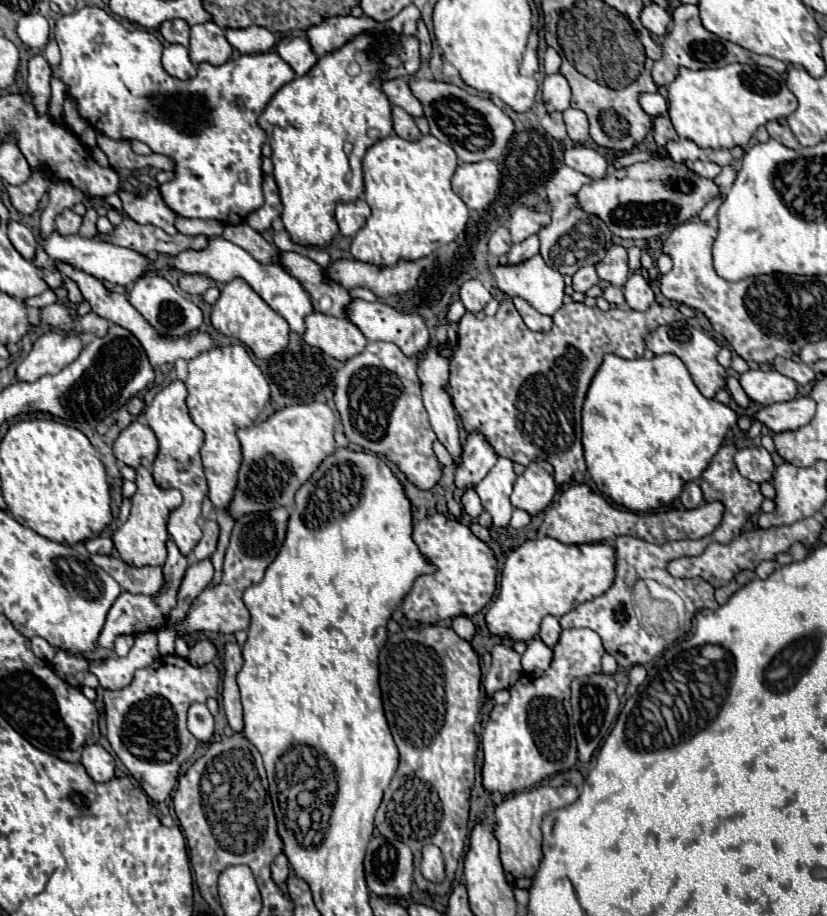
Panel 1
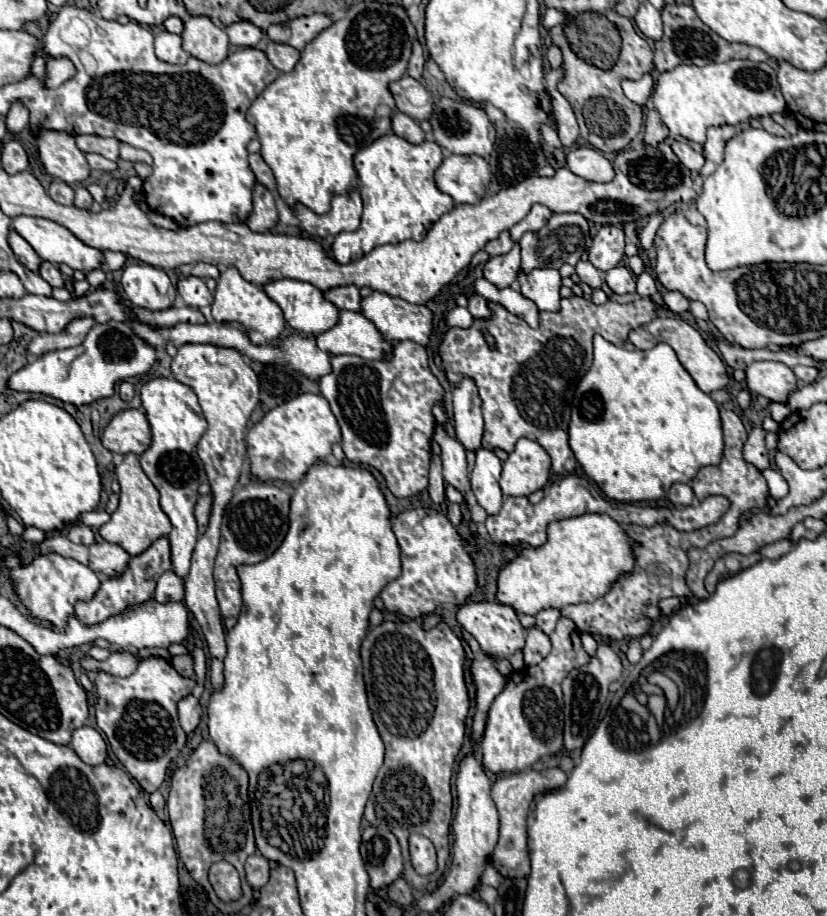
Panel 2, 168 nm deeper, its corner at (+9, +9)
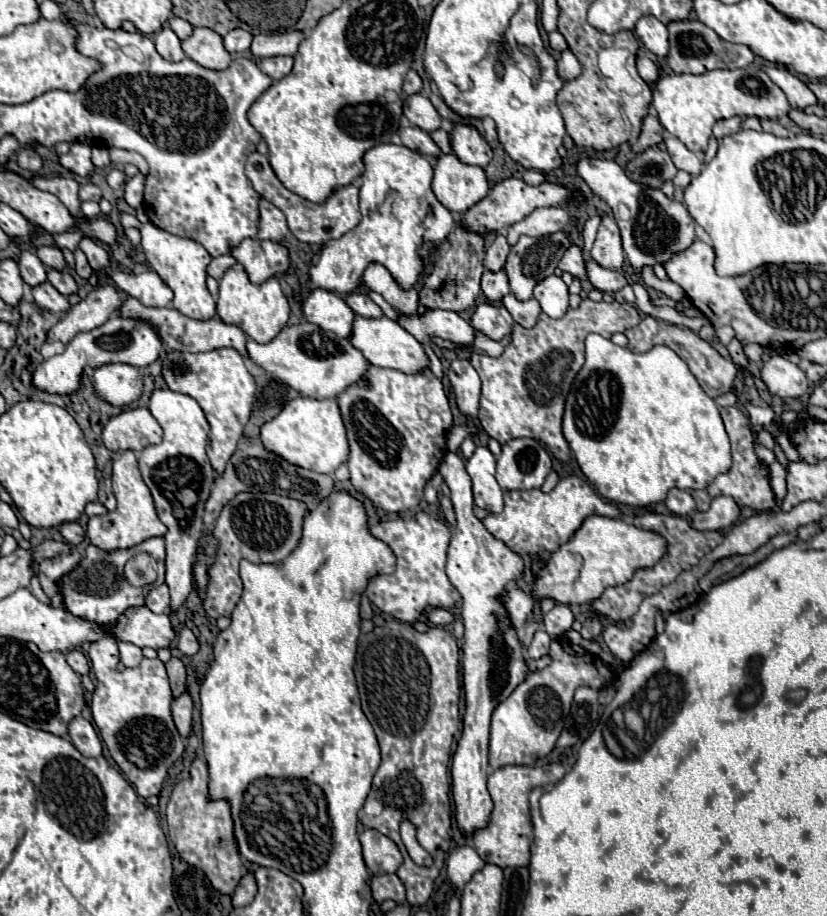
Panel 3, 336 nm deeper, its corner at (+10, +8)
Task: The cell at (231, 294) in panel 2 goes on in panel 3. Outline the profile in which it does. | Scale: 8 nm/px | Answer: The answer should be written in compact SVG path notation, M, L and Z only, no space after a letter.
M232 267L220 279L220 297L218 297L218 315L224 323L238 325L248 333L250 339L258 343L268 343L280 329L288 323L290 305L286 295L282 293L278 277L270 277L260 285L252 285L248 273L242 267Z

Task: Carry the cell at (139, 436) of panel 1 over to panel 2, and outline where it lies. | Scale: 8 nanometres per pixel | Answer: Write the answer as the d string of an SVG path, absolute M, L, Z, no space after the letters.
M121 410L105 428L101 442L107 450L117 454L143 454L151 444L151 428L143 412Z

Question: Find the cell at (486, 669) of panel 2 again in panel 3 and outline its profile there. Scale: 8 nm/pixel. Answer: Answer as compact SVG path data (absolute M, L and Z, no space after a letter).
M446 453L440 475L450 487L450 497L456 511L456 529L448 547L446 573L450 583L462 597L462 621L464 621L464 647L461 667L466 693L464 727L458 739L458 747L451 760L451 791L456 811L456 821L468 837L472 831L482 829L492 813L492 799L486 789L488 779L488 733L490 715L498 703L510 697L510 693L528 677L530 669L524 657L524 645L514 629L508 611L504 609L502 595L510 581L516 581L524 573L524 561L508 545L496 539L472 513L472 481L466 473L464 461L456 453Z

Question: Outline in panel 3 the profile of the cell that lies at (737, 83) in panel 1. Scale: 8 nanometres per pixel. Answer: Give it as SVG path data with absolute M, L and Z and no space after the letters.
M714 69L702 75L666 75L658 79L652 105L658 113L660 123L678 137L690 151L702 153L708 147L712 127L718 119L728 119L734 115L740 117L758 117L758 119L780 119L784 113L790 113L788 99L784 91L770 81L762 69Z

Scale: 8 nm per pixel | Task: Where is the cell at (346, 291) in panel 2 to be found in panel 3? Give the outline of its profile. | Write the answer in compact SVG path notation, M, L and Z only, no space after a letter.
M354 291L354 293L346 295L344 299L346 299L348 305L352 307L352 311L354 311L356 315L360 315L360 317L368 317L368 319L378 319L378 317L382 317L382 309L380 309L368 295L364 295L364 293Z

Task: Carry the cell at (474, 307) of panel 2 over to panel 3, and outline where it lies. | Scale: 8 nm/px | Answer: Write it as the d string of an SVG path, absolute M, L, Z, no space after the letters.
M482 303L474 311L472 325L488 339L500 341L504 335L508 335L508 331L512 331L512 315L500 305Z

